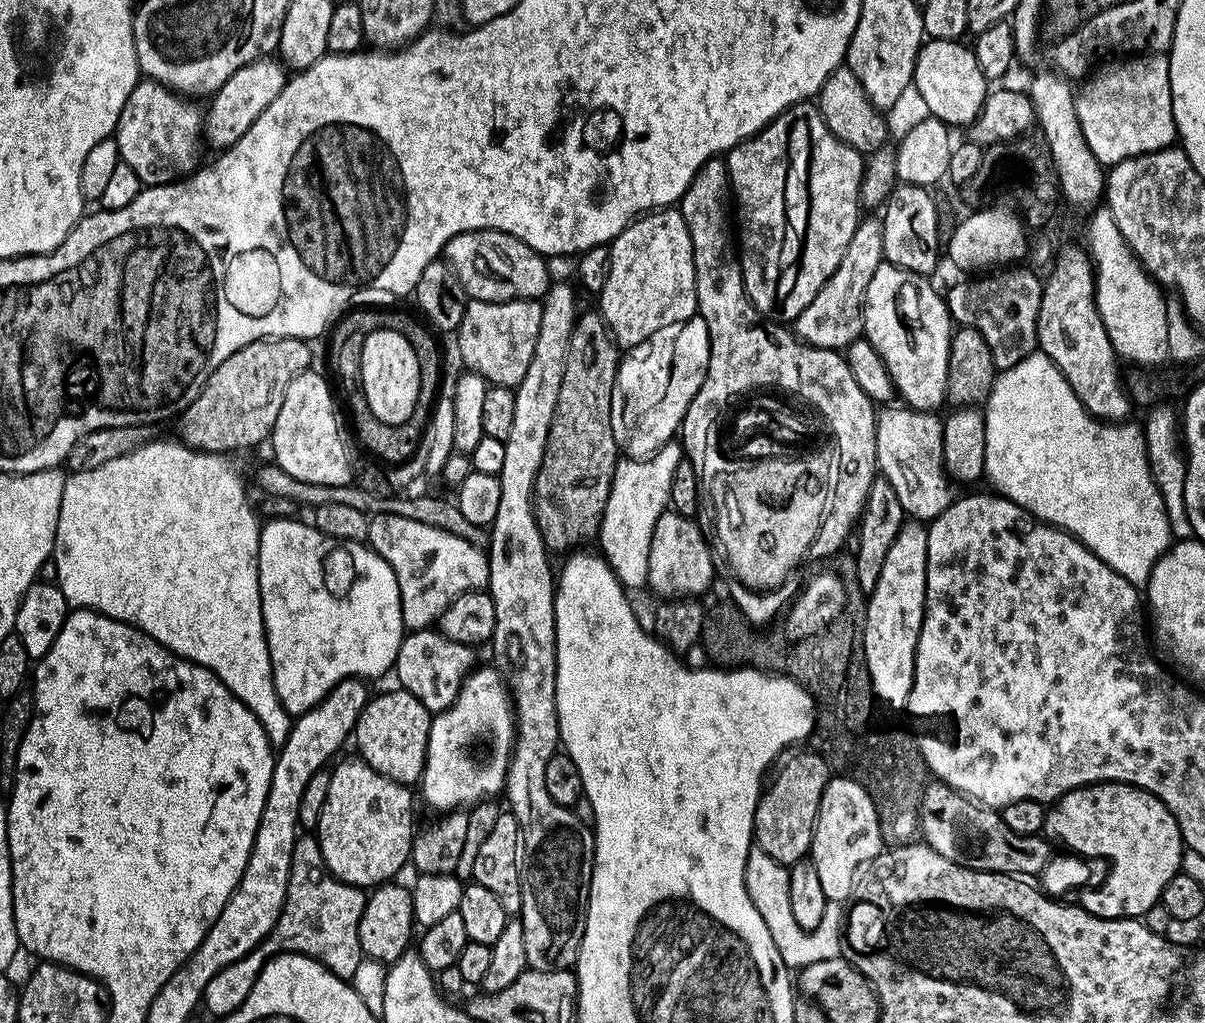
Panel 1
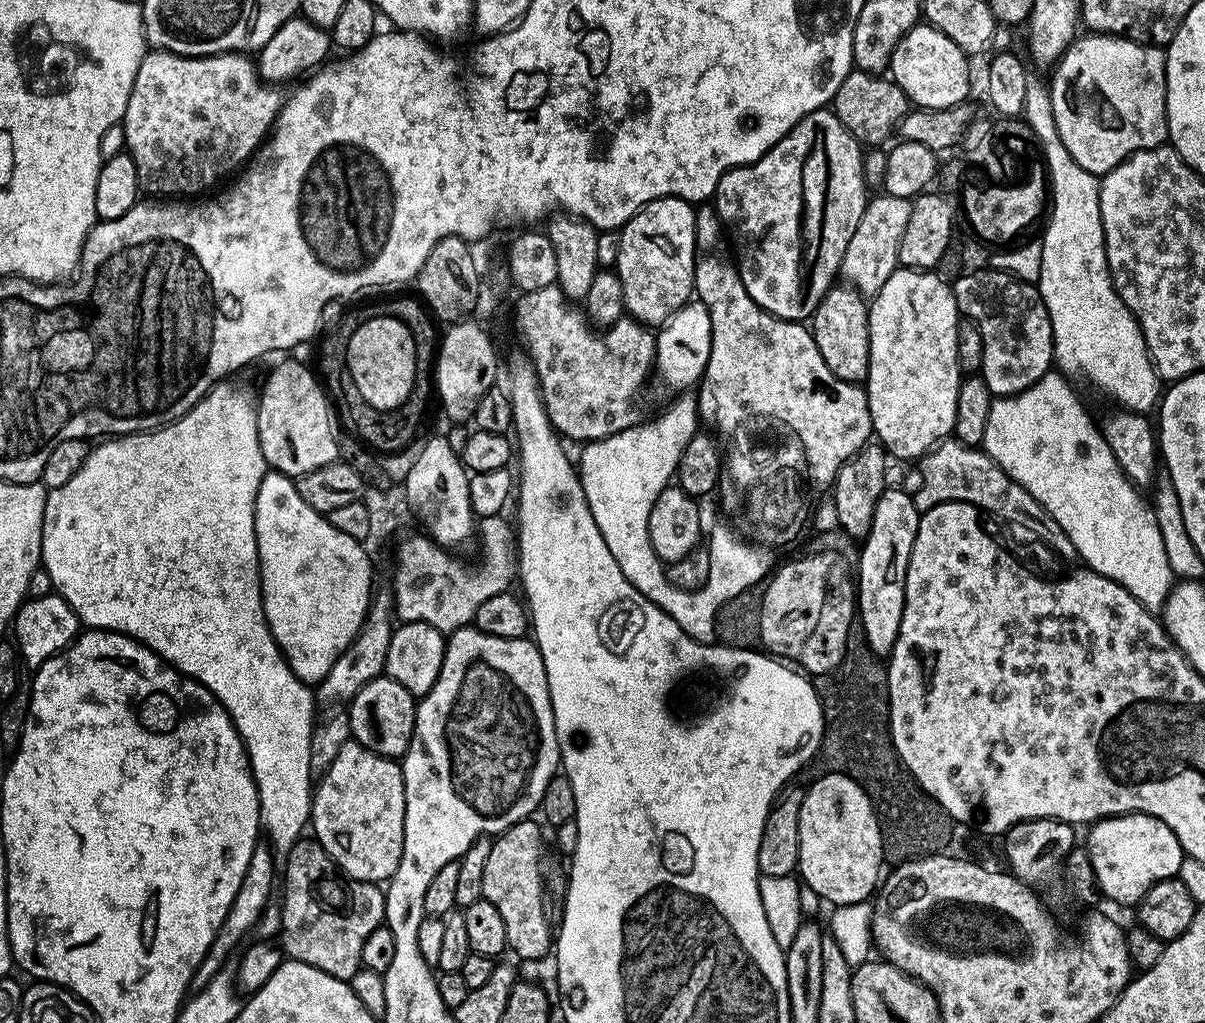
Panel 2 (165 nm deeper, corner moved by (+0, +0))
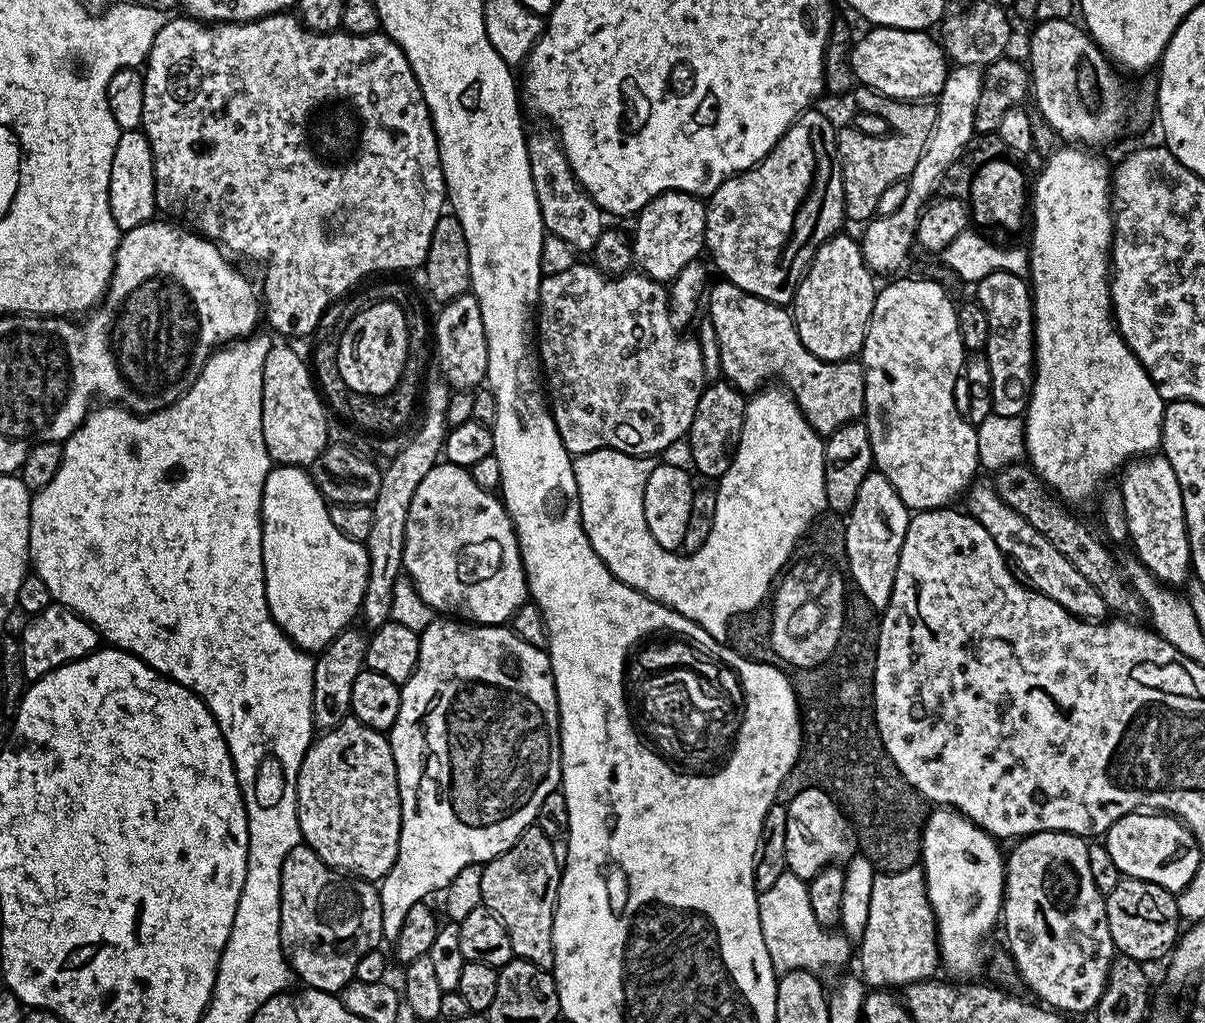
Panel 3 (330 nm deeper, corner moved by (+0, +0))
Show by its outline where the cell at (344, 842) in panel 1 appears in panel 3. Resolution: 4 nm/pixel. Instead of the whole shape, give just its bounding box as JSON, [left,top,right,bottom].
[296,718,400,882]

